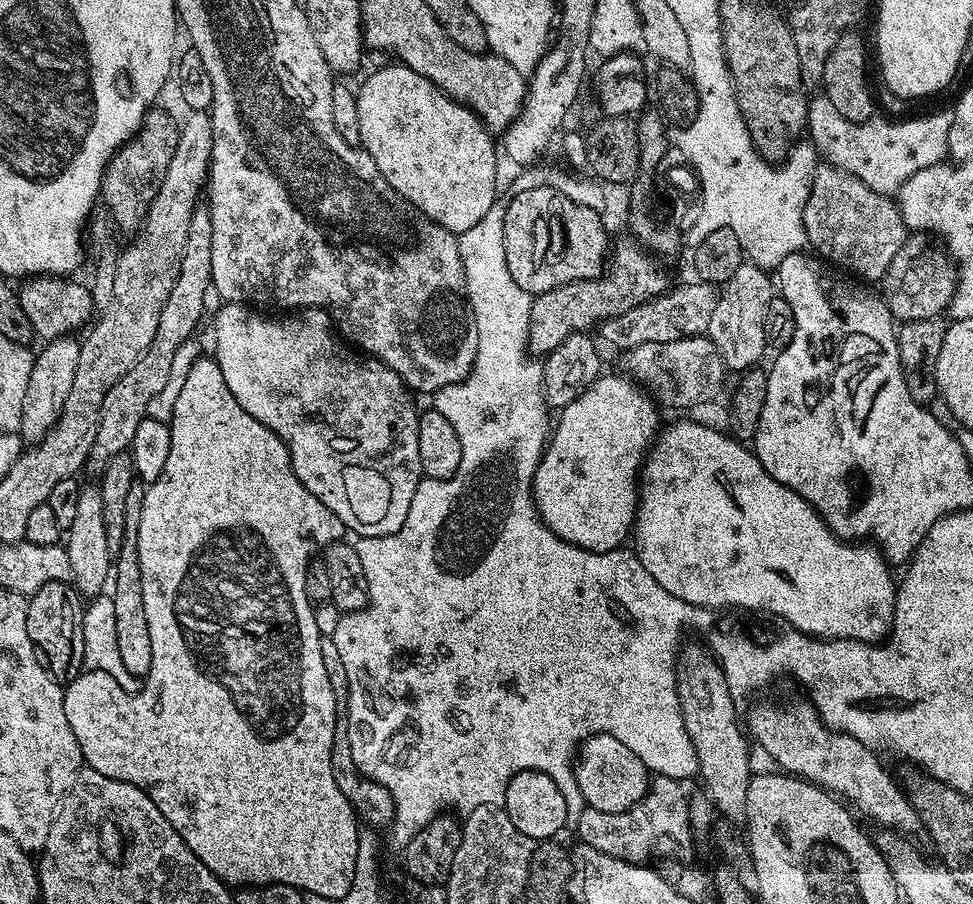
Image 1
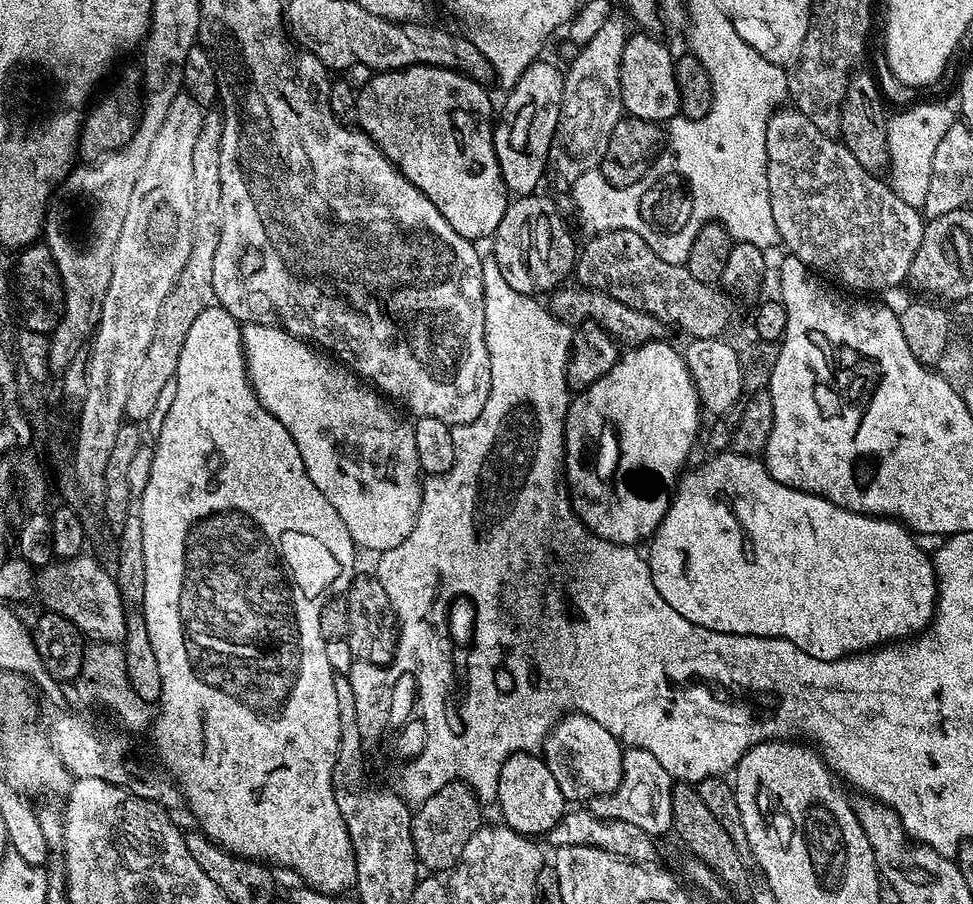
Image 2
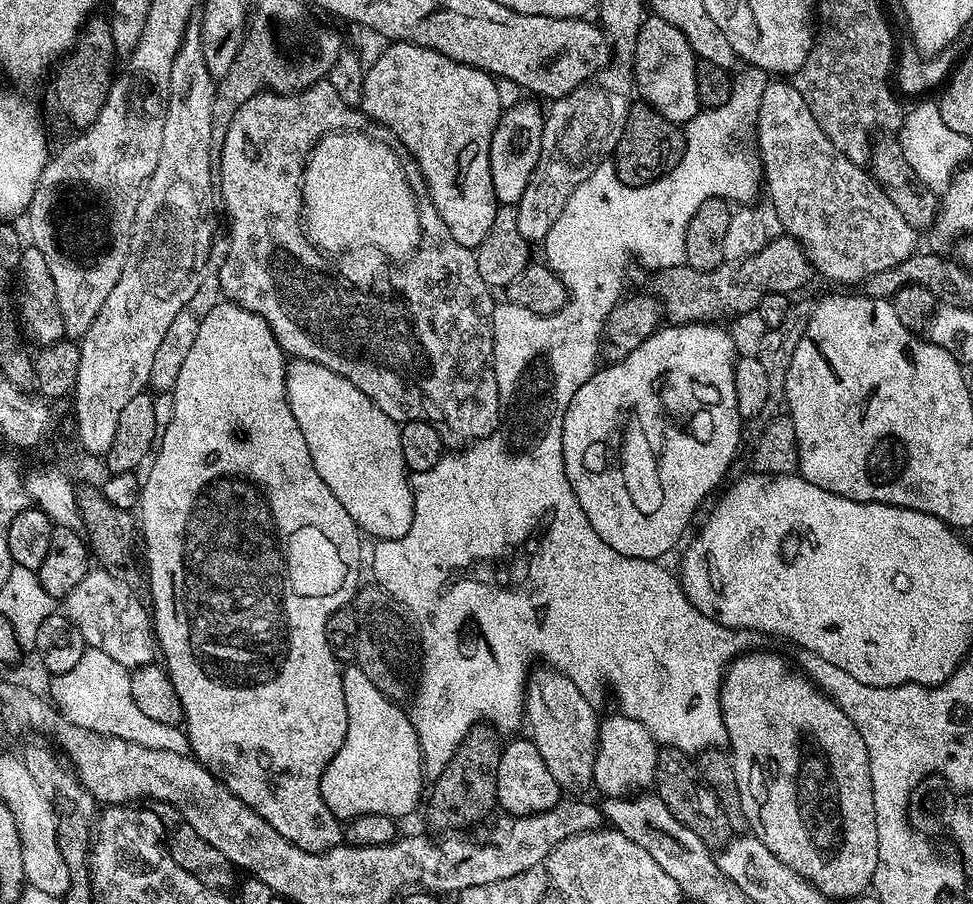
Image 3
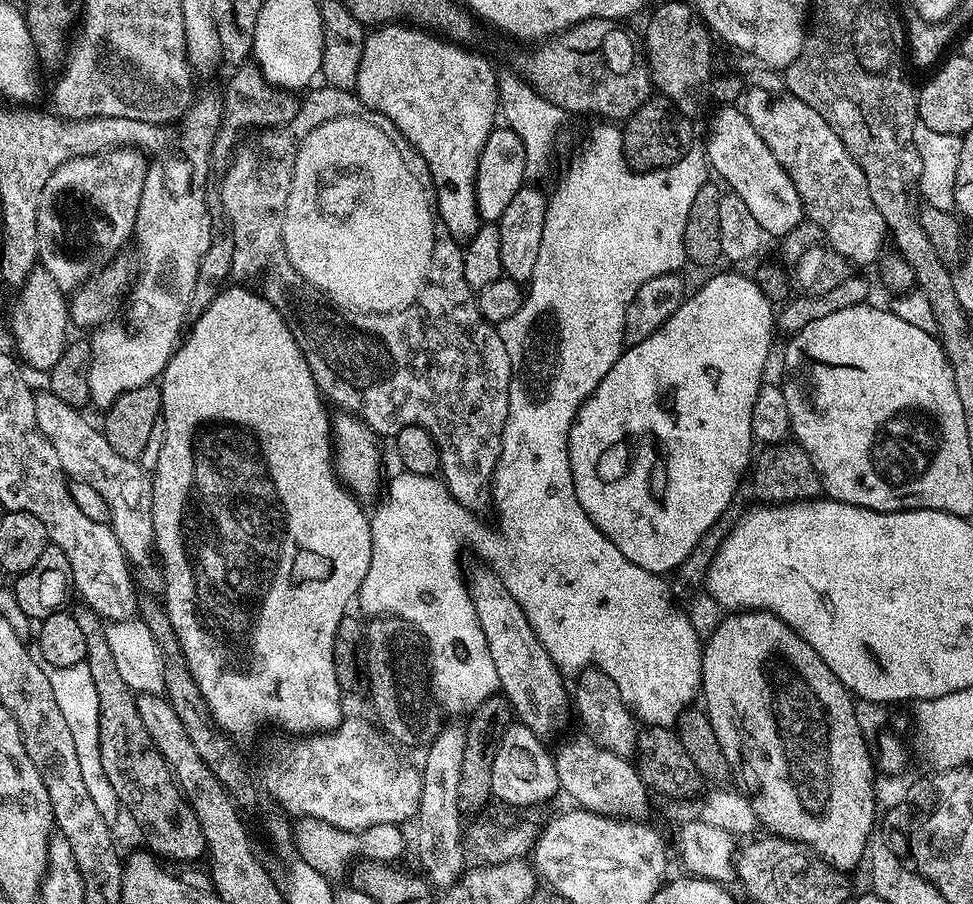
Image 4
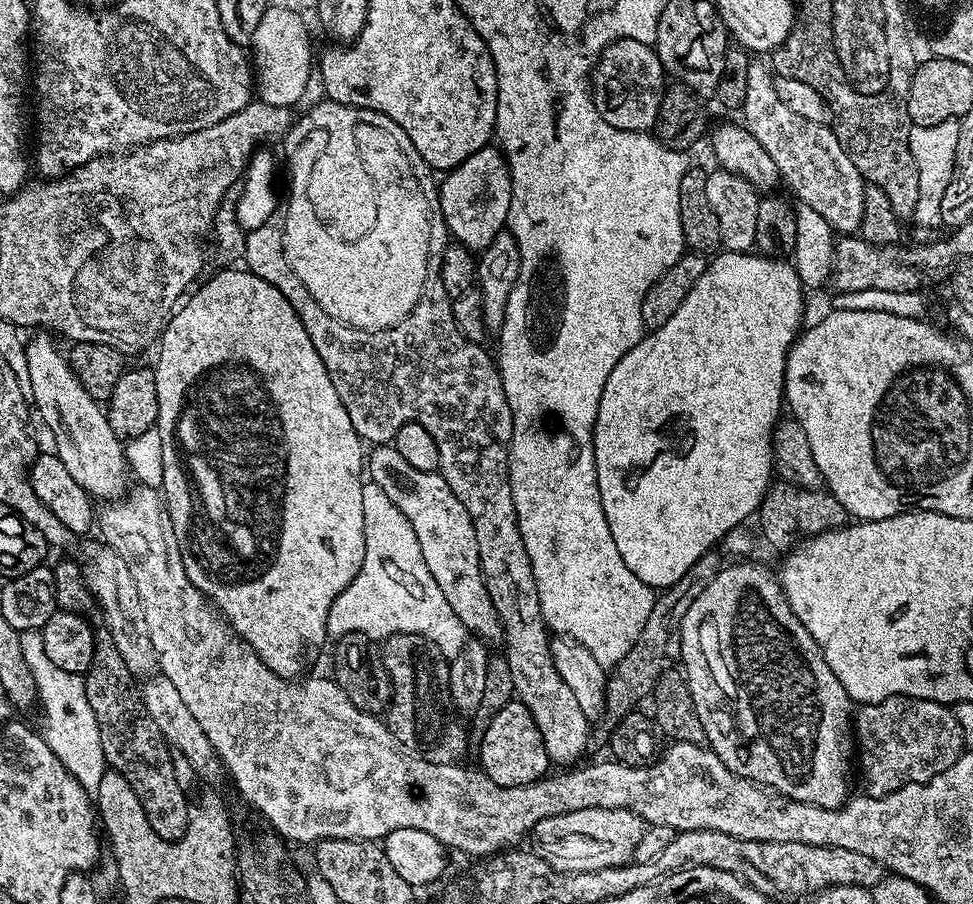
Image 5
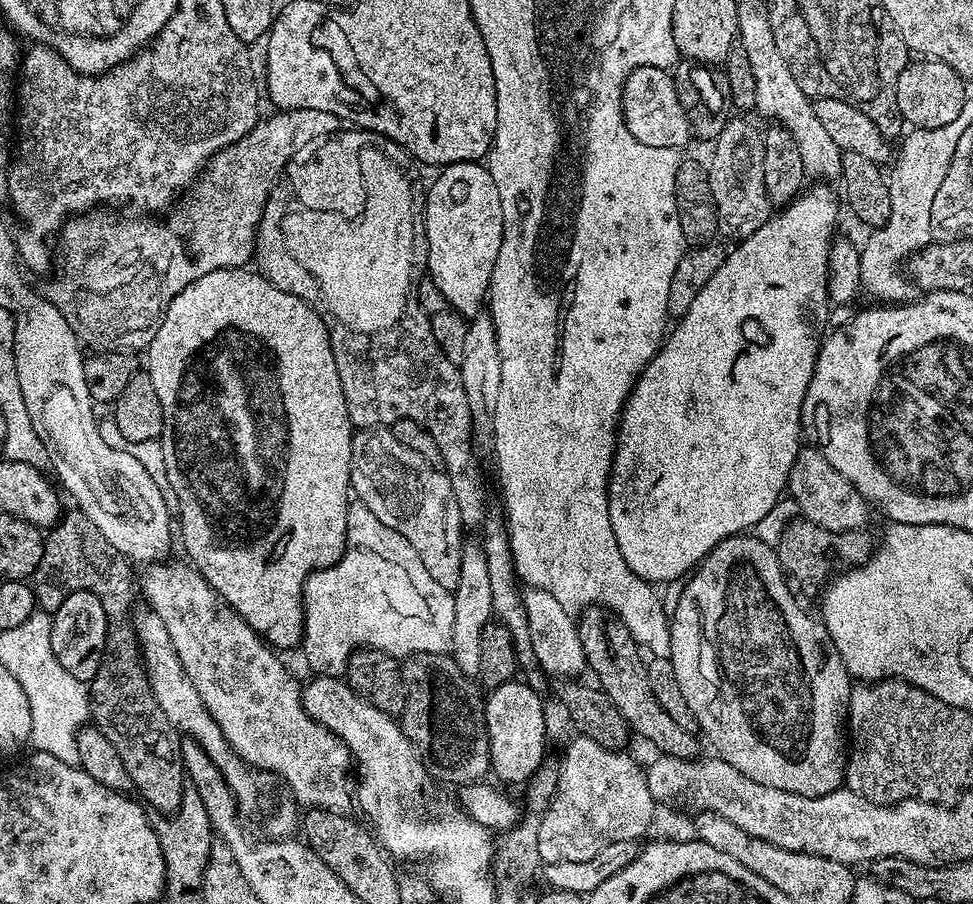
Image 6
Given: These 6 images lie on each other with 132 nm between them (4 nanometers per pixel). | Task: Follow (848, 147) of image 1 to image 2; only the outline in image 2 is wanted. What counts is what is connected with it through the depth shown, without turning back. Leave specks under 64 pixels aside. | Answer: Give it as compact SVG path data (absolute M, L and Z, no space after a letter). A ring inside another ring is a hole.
M916 104L913 108L908 108L905 112L900 112L897 116L893 115L888 122L888 168L892 172L890 186L906 202L916 209L923 209L926 202L926 194L930 191L930 165L934 162L934 149L938 142L946 138L946 130L954 122L954 112L944 104Z

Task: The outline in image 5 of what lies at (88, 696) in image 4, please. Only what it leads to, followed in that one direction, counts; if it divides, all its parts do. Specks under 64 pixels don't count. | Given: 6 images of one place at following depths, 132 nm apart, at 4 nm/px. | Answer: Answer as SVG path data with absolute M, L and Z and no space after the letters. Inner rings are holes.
M33 630L23 633L26 664L34 674L36 694L39 707L44 707L44 728L42 735L45 742L58 754L62 766L90 794L95 794L98 784L102 782L102 774L106 770L102 754L102 738L98 734L98 722L94 710L90 710L90 702L86 702L86 686L84 677L79 672L67 672L50 662L44 649L40 632Z

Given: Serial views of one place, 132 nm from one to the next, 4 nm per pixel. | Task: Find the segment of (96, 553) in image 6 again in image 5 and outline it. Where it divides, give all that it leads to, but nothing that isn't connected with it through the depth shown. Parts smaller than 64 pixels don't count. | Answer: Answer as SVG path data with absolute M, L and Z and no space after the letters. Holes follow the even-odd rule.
M64 560L55 565L54 571L57 609L85 616L96 639L94 658L83 677L86 702L90 702L90 710L94 710L98 722L105 765L130 782L130 790L138 794L138 802L142 802L142 810L146 810L146 818L158 838L182 838L188 829L188 793L174 774L173 749L164 739L162 730L158 730L154 718L150 718L150 710L144 708L137 677L132 675L130 666L126 666L122 654L118 654L114 638L110 638L110 630L104 625L104 612L84 580L83 567L72 560Z

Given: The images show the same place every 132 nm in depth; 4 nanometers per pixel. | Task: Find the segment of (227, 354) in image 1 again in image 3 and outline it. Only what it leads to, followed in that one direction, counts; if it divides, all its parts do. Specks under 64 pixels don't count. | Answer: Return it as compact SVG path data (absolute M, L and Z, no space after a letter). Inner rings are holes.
M293 359L287 365L287 370L286 394L288 395L288 405L298 422L298 430L302 430L302 438L306 438L306 446L310 446L310 458L314 462L314 470L318 470L318 478L322 478L322 482L326 482L326 486L330 486L330 494L334 494L334 498L338 498L338 502L342 502L342 507L345 508L346 514L350 514L350 518L354 518L354 522L361 533L368 535L369 532L370 535L376 536L377 541L402 538L412 525L414 506L412 505L410 473L406 462L402 458L400 424L392 420L390 414L382 414L382 410L378 410L378 406L374 406L374 402L370 402L370 398L366 398L366 394L362 394L362 390L358 390L358 386L354 386L354 382L334 374L334 370L326 370L326 366L318 366L313 360Z

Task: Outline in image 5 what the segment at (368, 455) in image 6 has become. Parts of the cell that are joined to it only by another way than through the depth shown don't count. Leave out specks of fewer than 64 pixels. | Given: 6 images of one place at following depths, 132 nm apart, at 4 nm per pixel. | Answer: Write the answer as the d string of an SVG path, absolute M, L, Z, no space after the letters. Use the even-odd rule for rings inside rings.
M391 446L371 449L366 460L366 472L371 483L378 485L386 498L390 498L390 502L406 514L410 526L414 526L418 546L422 546L422 558L426 558L426 566L430 566L430 574L434 574L434 582L438 582L442 594L446 594L450 610L462 621L465 629L485 642L503 641L504 628L494 610L494 602L490 600L480 569L474 522L470 514L466 514L466 506L462 506L454 490L450 490L446 478L439 471L427 472L410 466L402 454Z

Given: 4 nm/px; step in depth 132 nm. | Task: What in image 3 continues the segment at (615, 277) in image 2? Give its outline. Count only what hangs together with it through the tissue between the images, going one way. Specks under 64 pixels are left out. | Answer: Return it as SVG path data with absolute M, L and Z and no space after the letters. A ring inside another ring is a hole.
M787 234L779 235L773 235L758 254L745 260L725 262L714 270L699 272L683 263L676 268L657 271L651 291L660 301L663 315L674 324L724 322L727 316L755 313L758 302L762 302L768 292L793 294L798 291L814 276L814 269L800 241Z

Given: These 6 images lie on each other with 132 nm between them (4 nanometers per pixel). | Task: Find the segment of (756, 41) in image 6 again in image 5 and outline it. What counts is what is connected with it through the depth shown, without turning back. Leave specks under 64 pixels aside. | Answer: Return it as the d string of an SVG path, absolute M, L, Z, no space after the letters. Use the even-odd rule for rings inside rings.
M756 62L749 63L746 102L742 109L743 126L773 158L781 181L792 187L791 195L801 205L822 214L837 233L855 233L862 222L866 182L858 174L854 162L850 162L846 150L828 124L810 122L802 118L802 114L794 114L794 110L782 106L773 73L765 65L764 68Z

